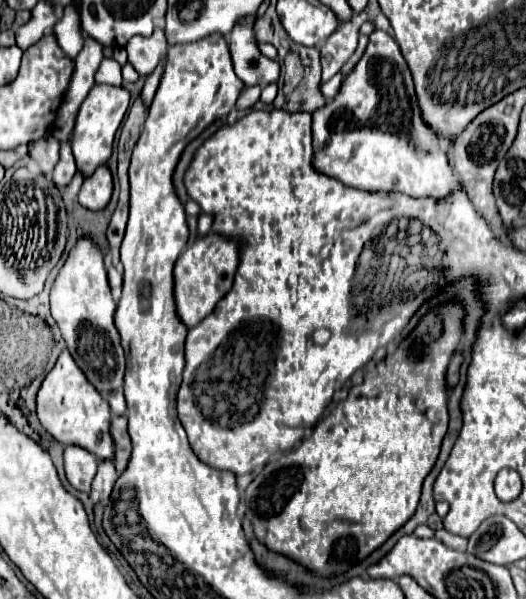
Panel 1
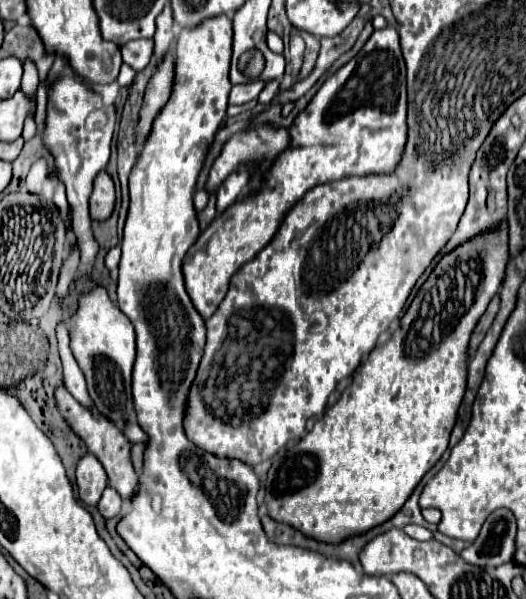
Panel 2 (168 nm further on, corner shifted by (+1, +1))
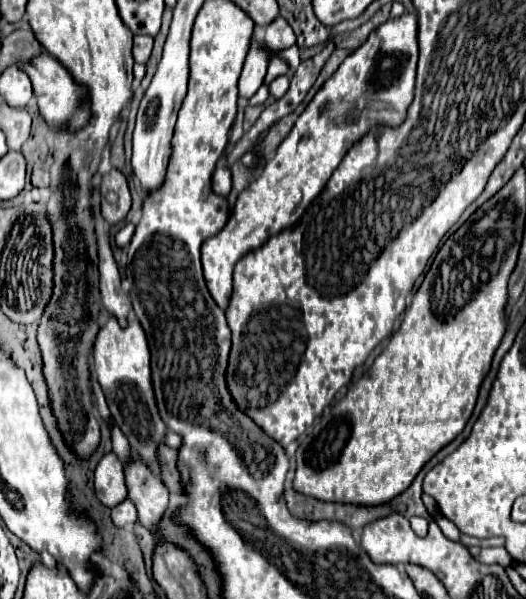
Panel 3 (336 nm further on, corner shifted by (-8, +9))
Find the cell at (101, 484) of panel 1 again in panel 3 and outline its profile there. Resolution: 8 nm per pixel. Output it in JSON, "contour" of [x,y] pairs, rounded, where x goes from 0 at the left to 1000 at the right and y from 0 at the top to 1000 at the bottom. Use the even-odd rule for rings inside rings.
{"contour":[[[241,833],[230,843],[211,850],[211,866],[222,880],[241,880],[241,876],[257,876],[260,873],[260,850],[257,843]]]}

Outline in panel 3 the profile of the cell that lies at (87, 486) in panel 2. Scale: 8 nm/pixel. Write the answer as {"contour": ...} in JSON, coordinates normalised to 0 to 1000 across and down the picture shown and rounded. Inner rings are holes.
{"contour":[[[203,756],[181,783],[181,823],[203,846],[219,846],[241,833],[234,776],[219,756]]]}

